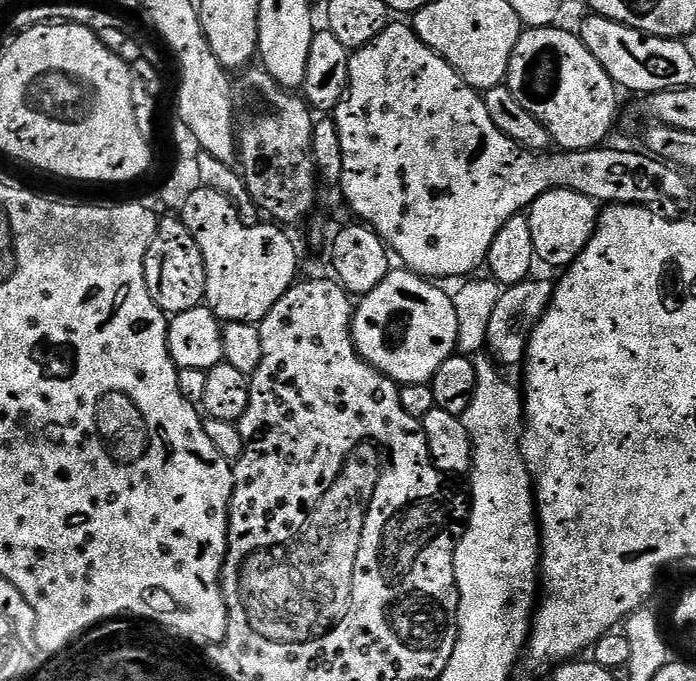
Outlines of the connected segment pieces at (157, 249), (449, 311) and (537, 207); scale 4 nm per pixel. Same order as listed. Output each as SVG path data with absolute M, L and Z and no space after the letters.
M161 219L157 223L148 253L144 255L144 277L150 298L154 298L165 314L194 310L205 303L206 266L202 262L202 250L198 250L198 242L190 238L190 230L186 230L183 220Z
M407 270L389 271L386 278L382 278L382 282L378 282L378 286L374 286L374 290L370 290L362 297L362 299L355 305L354 315L352 317L352 341L356 343L356 348L360 352L360 357L371 366L371 368L377 368L384 376L389 376L390 379L396 381L397 385L405 384L428 384L431 381L432 376L438 370L440 366L448 358L453 356L456 352L456 339L458 338L458 314L454 310L454 302L452 296L449 293L444 293L443 287L437 286L433 281L418 276L414 272Z
M555 188L539 196L526 212L530 234L534 237L537 261L541 265L544 263L552 268L560 268L559 270L567 269L582 254L582 250L586 250L600 214L597 201L569 188Z

